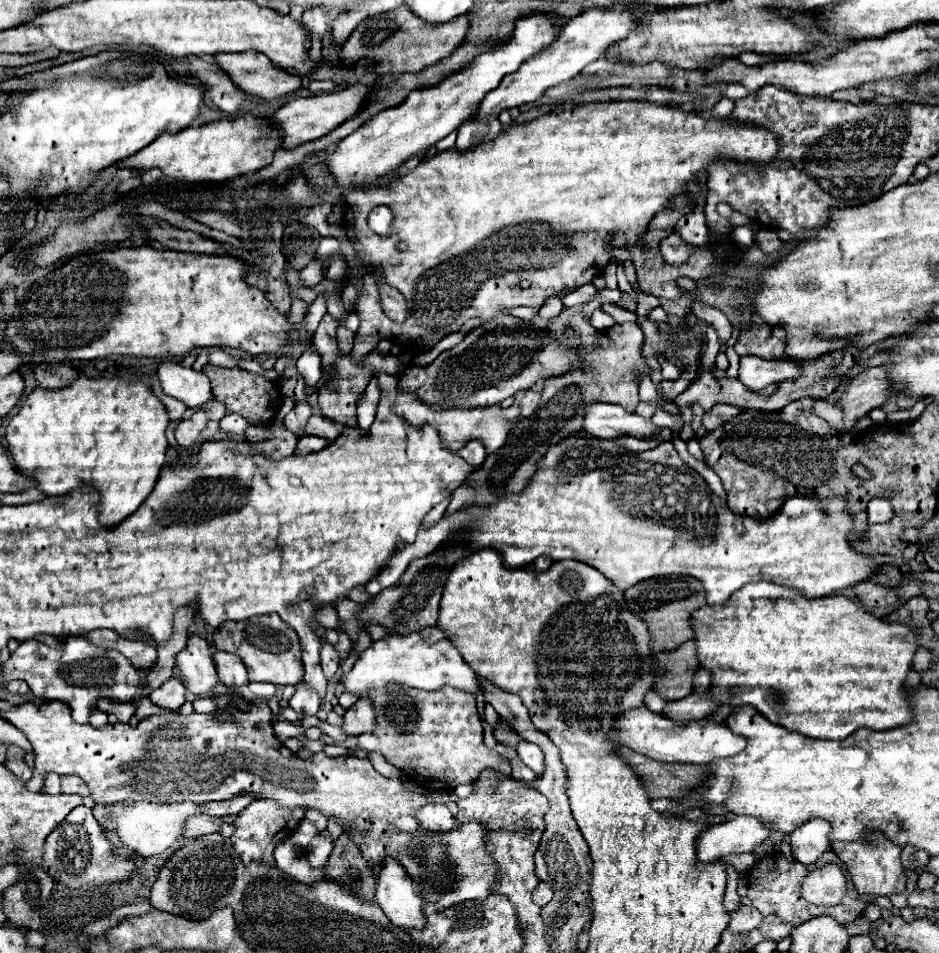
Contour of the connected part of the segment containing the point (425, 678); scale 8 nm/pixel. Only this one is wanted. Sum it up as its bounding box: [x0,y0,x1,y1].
[339,632,483,696]

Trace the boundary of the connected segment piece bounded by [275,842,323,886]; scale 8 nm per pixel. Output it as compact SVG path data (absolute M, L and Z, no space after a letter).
M283 842L275 848L275 862L277 862L277 868L281 872L285 872L287 876L303 882L305 886L311 886L311 884L315 884L323 878L323 868L313 870L309 866L307 858L303 858L291 842Z

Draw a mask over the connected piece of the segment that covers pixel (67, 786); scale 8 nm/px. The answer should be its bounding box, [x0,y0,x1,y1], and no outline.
[61,776,89,796]

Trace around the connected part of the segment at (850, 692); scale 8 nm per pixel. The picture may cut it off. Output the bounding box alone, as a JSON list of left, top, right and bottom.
[691,582,917,740]

